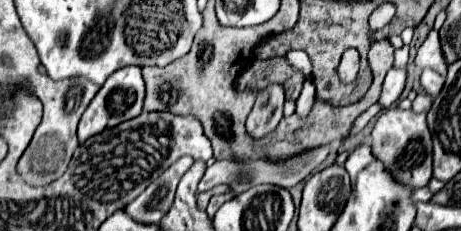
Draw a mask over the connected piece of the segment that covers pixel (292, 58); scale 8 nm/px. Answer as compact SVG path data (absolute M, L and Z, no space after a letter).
M291 50L291 52L287 52L287 60L289 60L291 66L295 66L297 70L301 70L305 76L311 76L311 60L309 60L307 52Z

